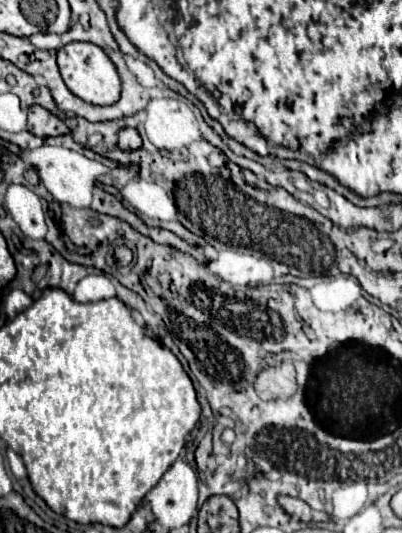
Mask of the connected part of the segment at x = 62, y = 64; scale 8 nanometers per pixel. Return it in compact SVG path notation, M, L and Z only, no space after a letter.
M71 42L67 46L61 46L57 50L57 66L65 86L81 100L89 104L99 104L99 106L109 106L119 100L121 96L119 74L113 62L107 58L107 54L99 46L91 42Z

